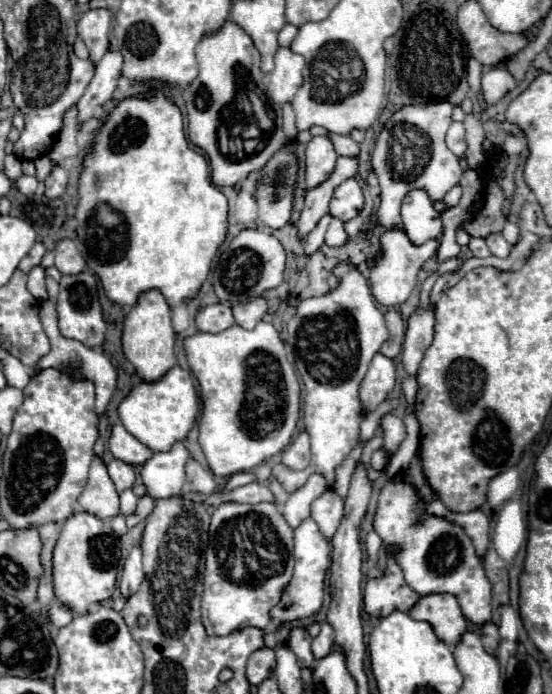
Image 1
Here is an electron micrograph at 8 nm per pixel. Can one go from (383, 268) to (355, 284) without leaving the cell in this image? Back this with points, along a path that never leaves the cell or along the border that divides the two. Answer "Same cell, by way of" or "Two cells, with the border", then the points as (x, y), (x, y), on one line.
Two cells, with the border (367, 275), (372, 295), (374, 295), (375, 300), (379, 303), (380, 307)

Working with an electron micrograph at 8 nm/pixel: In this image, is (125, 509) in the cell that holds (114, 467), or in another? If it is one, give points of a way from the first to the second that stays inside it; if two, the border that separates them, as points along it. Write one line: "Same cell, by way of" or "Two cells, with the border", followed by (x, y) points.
Two cells, with the border (119, 494), (122, 493), (122, 491), (125, 491), (126, 489), (132, 488)

